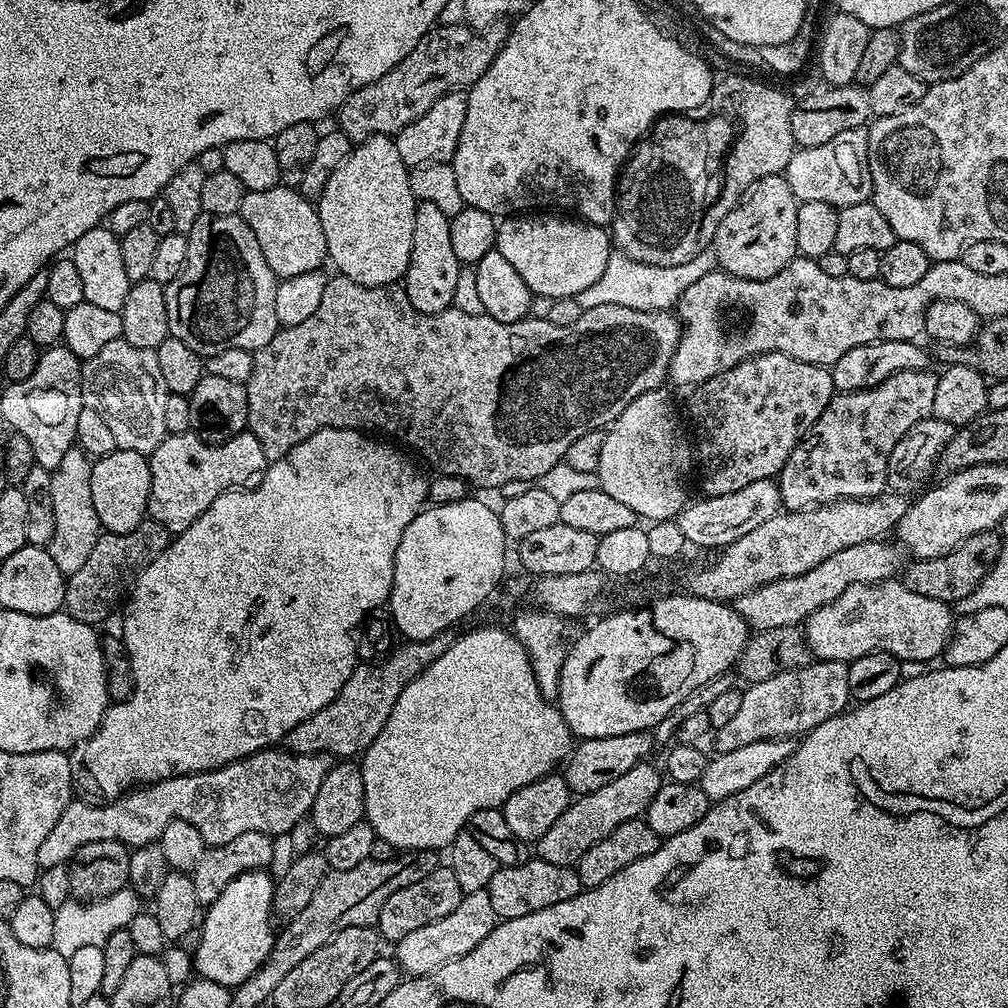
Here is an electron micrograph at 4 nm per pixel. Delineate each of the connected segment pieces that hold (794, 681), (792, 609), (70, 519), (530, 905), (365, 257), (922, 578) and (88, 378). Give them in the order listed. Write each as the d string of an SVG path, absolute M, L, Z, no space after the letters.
M816 660L805 668L795 668L774 674L774 678L766 678L766 682L747 685L743 689L742 707L734 713L734 718L726 722L726 726L715 729L716 752L738 750L738 746L750 746L752 742L763 740L782 740L800 738L812 732L822 722L840 715L850 704L850 682L848 681L848 664L842 660Z
M883 539L858 542L858 546L849 546L846 550L838 550L838 554L830 554L826 562L818 562L818 566L814 566L814 570L806 570L806 574L766 582L766 586L758 586L736 597L736 613L745 620L749 629L758 632L774 630L778 626L795 628L803 625L816 608L826 606L826 602L834 602L834 598L838 598L848 584L879 584L881 580L893 579L901 571L901 549L895 543L884 543L888 542Z
M78 446L66 450L62 462L51 469L52 481L50 482L50 494L54 501L54 538L46 545L50 558L62 570L65 577L74 574L85 564L90 550L94 550L94 542L102 534L98 513L94 511L94 497L90 491L90 474L93 461Z
M529 858L518 866L497 867L494 878L490 878L487 890L496 917L500 920L513 920L526 918L526 914L534 914L538 910L546 910L546 906L558 906L558 902L567 902L582 889L575 867L554 866L554 862Z
M371 136L369 140L359 141L346 162L342 162L342 166L326 178L316 212L322 222L322 234L326 234L328 260L339 275L362 286L392 286L403 281L414 242L414 214L418 203L410 190L409 171L408 165L402 162L402 154L398 154L398 146L392 136Z
M995 531L979 532L966 538L966 542L962 542L944 556L929 560L913 559L912 565L909 568L907 565L903 569L902 582L906 590L914 590L914 594L922 594L922 598L934 598L949 606L955 605L979 586L981 578L1000 557L1001 547L1001 537Z
M122 338L110 342L103 350L98 350L94 358L83 361L80 381L82 382L84 406L95 410L106 421L109 430L114 433L117 448L151 454L164 441L165 436L169 435L166 422L162 418L162 410L166 406L166 398L170 393L162 378L162 370L158 367L156 349L130 346L130 342Z

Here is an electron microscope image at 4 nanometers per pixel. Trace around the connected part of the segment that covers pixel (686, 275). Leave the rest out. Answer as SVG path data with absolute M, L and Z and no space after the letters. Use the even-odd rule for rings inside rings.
M613 251L606 262L606 270L602 270L602 278L594 282L594 286L586 286L576 295L576 301L582 307L594 306L626 306L630 310L643 312L662 312L672 310L679 305L682 294L694 286L707 272L717 267L716 257L711 251L698 254L698 258L690 258L690 262L682 262L682 266L650 266L646 262L638 262L624 252Z

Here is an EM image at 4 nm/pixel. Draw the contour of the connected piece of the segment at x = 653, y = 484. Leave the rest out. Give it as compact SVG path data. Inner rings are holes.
M663 387L650 390L646 394L638 394L634 402L618 414L618 418L604 432L602 442L602 458L598 458L596 475L599 477L599 488L606 494L611 494L618 502L630 506L637 518L644 522L670 520L679 516L689 503L690 497L684 489L684 475L690 468L690 444L684 441L680 433L680 420L676 417L676 408L670 397L664 393Z

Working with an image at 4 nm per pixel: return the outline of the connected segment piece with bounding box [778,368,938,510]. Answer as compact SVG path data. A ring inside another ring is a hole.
M919 368L918 370L906 370L905 372L894 374L890 378L886 378L886 382L882 382L873 388L864 388L861 392L841 392L833 395L832 401L826 406L826 410L822 410L820 417L812 423L811 428L808 429L807 436L797 444L795 450L790 454L786 466L779 474L778 483L783 507L788 510L795 510L798 508L810 508L818 504L829 504L832 500L865 500L867 496L880 495L881 492L888 488L888 455L890 450L894 450L894 446L898 446L898 438L902 438L902 434L906 434L906 430L910 430L910 426L914 426L914 422L922 422L932 416L934 393L937 390L937 373L928 368Z

